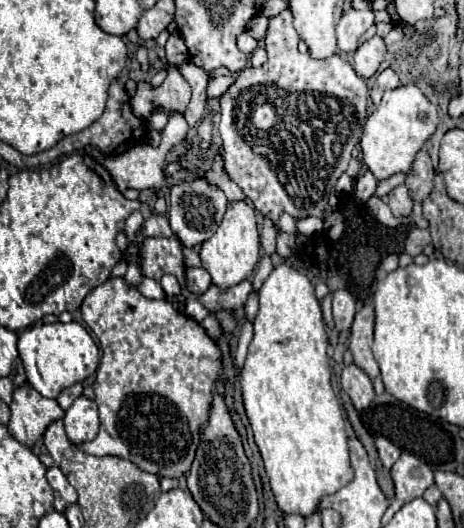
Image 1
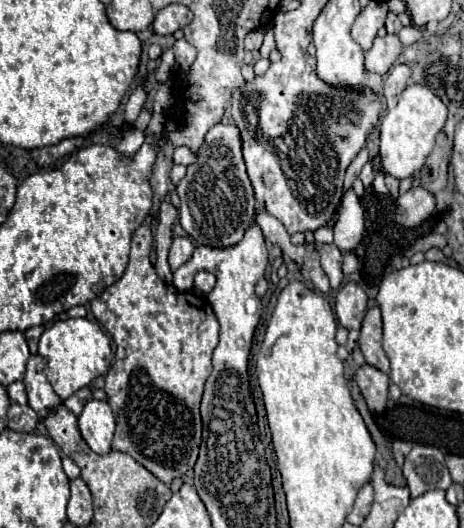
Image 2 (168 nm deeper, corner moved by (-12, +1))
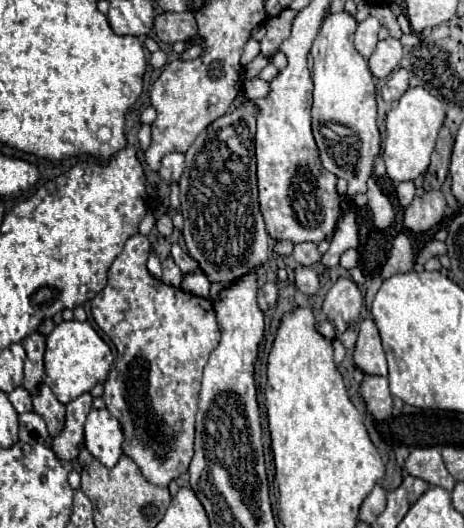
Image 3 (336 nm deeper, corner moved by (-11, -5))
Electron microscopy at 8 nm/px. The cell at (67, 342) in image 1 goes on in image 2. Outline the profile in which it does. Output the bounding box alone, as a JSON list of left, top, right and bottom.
[38,319,114,401]

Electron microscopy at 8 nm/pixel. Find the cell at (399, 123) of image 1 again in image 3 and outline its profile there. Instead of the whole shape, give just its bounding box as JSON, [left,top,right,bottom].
[381,87,445,181]

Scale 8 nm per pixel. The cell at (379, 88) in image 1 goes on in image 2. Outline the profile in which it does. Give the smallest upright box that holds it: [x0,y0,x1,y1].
[384,63,412,97]

